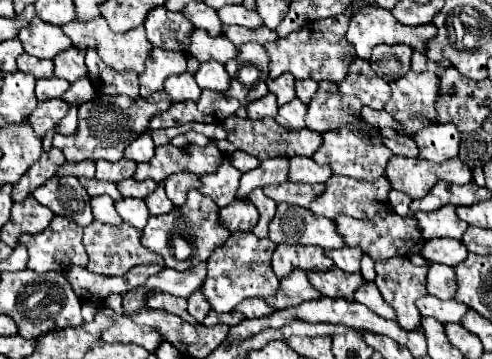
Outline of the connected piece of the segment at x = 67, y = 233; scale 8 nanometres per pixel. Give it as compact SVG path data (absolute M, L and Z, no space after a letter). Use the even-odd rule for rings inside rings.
M54 216L50 226L44 232L24 234L20 238L20 244L28 248L28 254L30 254L28 268L34 270L36 274L44 274L48 270L66 272L72 266L80 266L80 268L88 266L88 254L86 254L84 244L82 244L82 228L78 228L78 224L74 224L74 222L70 222L70 218Z

